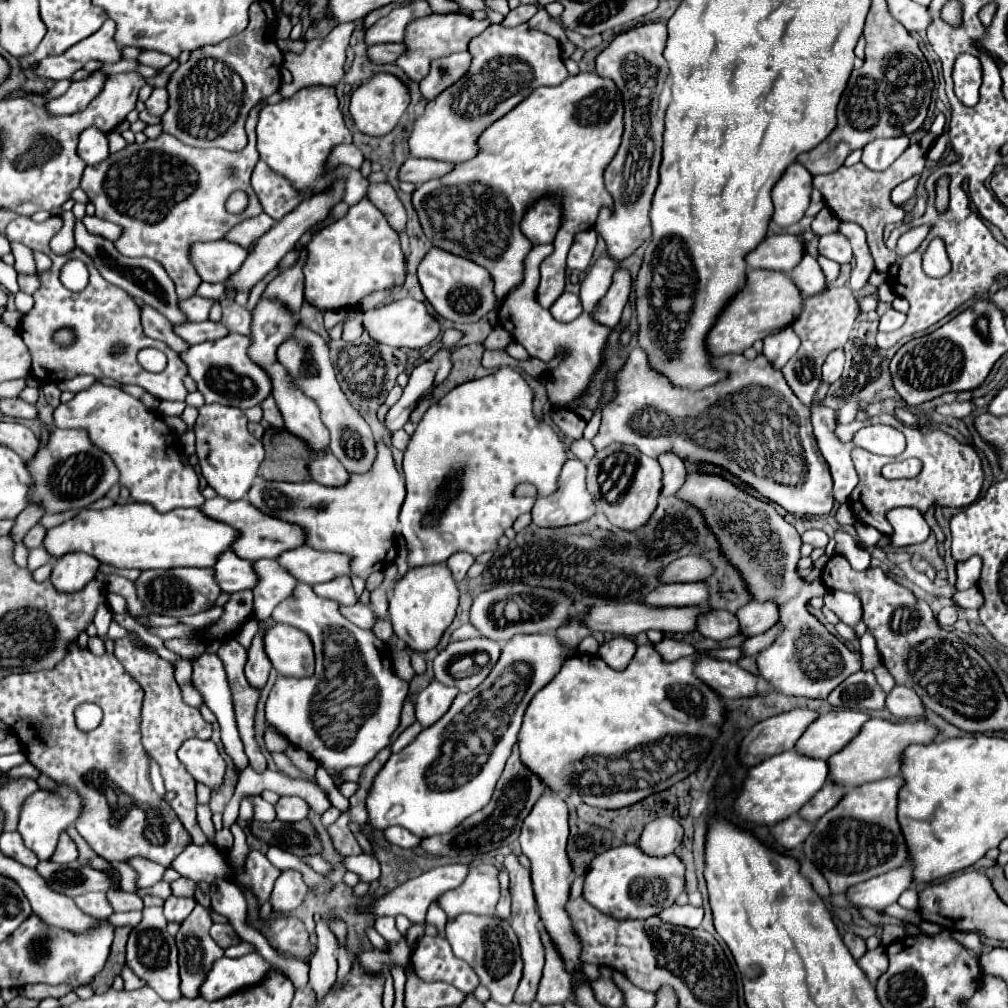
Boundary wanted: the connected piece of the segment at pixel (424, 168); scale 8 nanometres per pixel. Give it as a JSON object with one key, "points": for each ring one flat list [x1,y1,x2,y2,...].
{"points":[[410,157,402,169,400,169,400,181,412,181,412,183,426,183,436,177,444,177,448,171,452,171,452,163,436,161,436,159,416,159]]}

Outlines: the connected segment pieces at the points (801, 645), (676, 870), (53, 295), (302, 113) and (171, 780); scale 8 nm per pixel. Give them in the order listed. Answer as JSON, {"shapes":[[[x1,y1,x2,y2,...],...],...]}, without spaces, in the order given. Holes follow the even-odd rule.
{"shapes":[[[694,473,688,475,686,485,678,491,678,497,682,497,684,501,700,507,700,511,704,511,704,519,708,523,708,527,716,533,716,537,720,539,720,545,724,549,724,553,728,555,728,559,732,559,730,563,738,567,738,571,742,573,744,581,748,583,748,587,752,587,754,599,758,601,768,601,774,599,780,607,780,623,784,623,784,631,780,633,780,637,758,655,758,669,760,675,780,693,784,695,796,695,796,697,810,697,810,699,826,699,832,691,832,687,838,687,848,675,860,671,860,653,858,651,850,651,838,637,830,635,828,629,806,611,806,605,812,597,822,597,826,593,826,587,822,585,822,581,814,581,814,583,806,583,798,573,796,573,796,565,800,559,800,535,796,533,796,529,776,511,776,507,768,501,760,501,754,499,752,495,748,495,742,489,736,489,730,481,718,477,718,475,704,475,704,473]],[[620,845,600,853,584,881,584,899,598,911,612,915,614,919,648,919,658,915,664,907,672,907,676,897,684,891,684,863,680,857,652,857,638,845]],[[52,215,42,223,34,223,30,217,16,217,6,227,6,237,10,241,20,241,26,247,36,247,38,251,46,253,52,259,52,269,46,273,40,273,42,287,34,295,34,307,20,325,20,335,32,353,32,375,38,377,42,383,58,383,62,379,72,379,76,375,94,375,98,379,110,377,118,383,144,387,150,395,154,395,160,401,184,401,188,395,182,383,186,375,184,361,170,347,166,347,166,343,148,339,144,335,140,327,140,309,136,307,134,299,128,297,124,291,120,291,116,285,110,285,108,281,104,281,86,253,82,253,80,249,74,249,68,255,54,255,50,251,48,243,60,227,62,227,62,219,59,215],[70,259,84,261,90,271,90,283,80,293,68,291,60,283,60,269],[38,327,74,327,74,343,66,347,58,345,50,333,42,333,38,331],[116,343,126,343,128,349,122,355,112,355,112,347],[146,347,156,347,162,353,166,353,168,365,162,373,150,373,138,363,136,355,140,349,146,349]],[[306,87,278,105,266,105,260,111,256,133,260,159,268,163,270,169,284,175,298,191,312,189,314,193,320,193,328,189,336,177,346,177,348,181,344,201,348,205,354,205,362,197,366,197,370,183,360,175,360,171,342,165,328,175,324,173,324,165,332,147,340,143,352,143,352,135,346,129,344,117,338,109,338,97,334,93,334,87]],[[126,637,126,639,116,641,114,655,124,665,124,669,142,685,142,689,146,693,144,705,142,705,142,745,144,745,146,753,160,765,160,773,162,773,166,791,176,793,176,797,170,801,170,805,176,811,178,819,184,823,192,841,196,845,206,843,208,839,196,821,196,789,194,789,196,781,188,775,186,767,176,757,176,751,190,737,210,739,212,725,202,719,202,715,196,707,190,707,182,701,182,693,180,693,180,687,176,685,172,665,168,661,160,659,154,651,142,651,142,649,134,647,132,641]]]}

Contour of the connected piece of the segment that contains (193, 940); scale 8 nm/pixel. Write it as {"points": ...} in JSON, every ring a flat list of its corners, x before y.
{"points":[[196,903,194,911,176,935,176,945,180,951,182,997,200,997,200,983,204,983,204,975,208,975,208,967,212,967,216,959,224,957,224,951,208,935,210,925,210,911]]}

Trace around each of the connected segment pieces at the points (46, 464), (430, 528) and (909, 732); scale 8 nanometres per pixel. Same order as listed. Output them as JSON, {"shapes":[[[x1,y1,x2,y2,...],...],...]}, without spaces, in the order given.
{"shapes":[[[56,429,50,433,48,445,38,449,34,459,28,461,28,469,34,477,34,485,30,489,32,501,42,503,46,513,86,507,104,497,120,479,110,455,98,451,84,429]],[[500,367,484,379,454,387,426,411,404,453,406,499,400,511,398,529,406,539,410,569,444,565,456,551,466,551,474,557,486,551,496,551,498,539,512,527,516,517,534,507,532,497,514,497,518,483,532,483,538,489,538,497,548,497,556,491,568,455,556,431,532,415,532,401,534,393,524,377,516,369]],[[870,719,862,727,862,731,842,751,838,751,836,755,832,755,828,759,828,765,830,765,828,779,834,783,842,783,844,787,858,787,858,785,864,785,870,781,900,775,904,749,912,743,928,745,938,735,940,735,940,729,926,719,902,721,902,723,890,723,886,719]]]}

